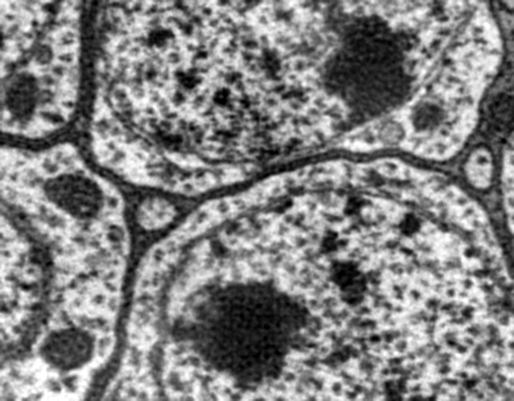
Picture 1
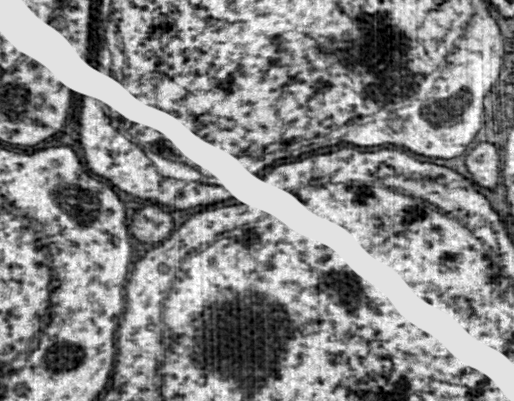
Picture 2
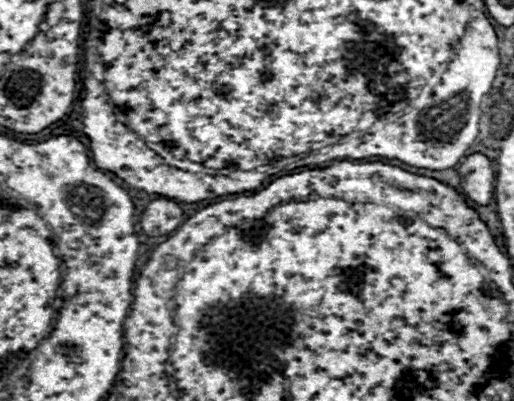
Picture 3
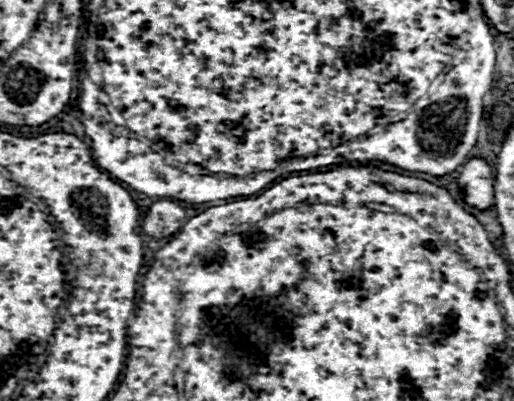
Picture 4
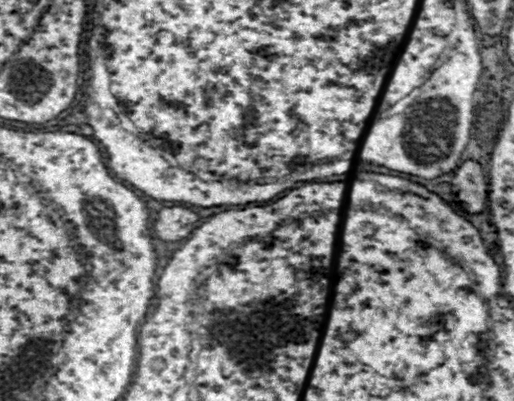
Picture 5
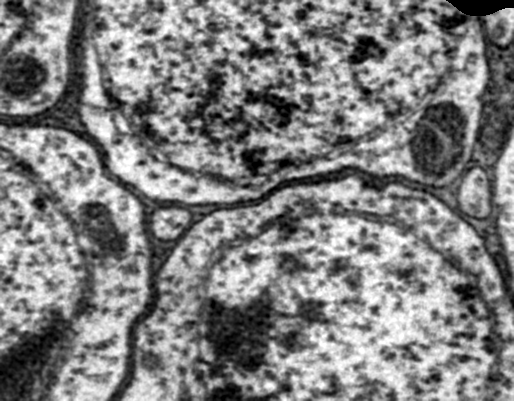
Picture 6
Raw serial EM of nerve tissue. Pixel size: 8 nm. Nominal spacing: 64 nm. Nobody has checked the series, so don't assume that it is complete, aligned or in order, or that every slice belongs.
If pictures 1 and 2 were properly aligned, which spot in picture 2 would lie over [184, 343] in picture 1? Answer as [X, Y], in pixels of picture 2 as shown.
[179, 349]

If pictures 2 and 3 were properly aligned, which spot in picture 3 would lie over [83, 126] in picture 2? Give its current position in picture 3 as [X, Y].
[89, 117]

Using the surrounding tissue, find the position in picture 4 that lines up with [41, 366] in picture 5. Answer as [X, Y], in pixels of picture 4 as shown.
[34, 364]

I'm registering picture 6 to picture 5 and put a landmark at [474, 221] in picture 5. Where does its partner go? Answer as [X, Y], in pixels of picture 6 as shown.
[479, 223]

